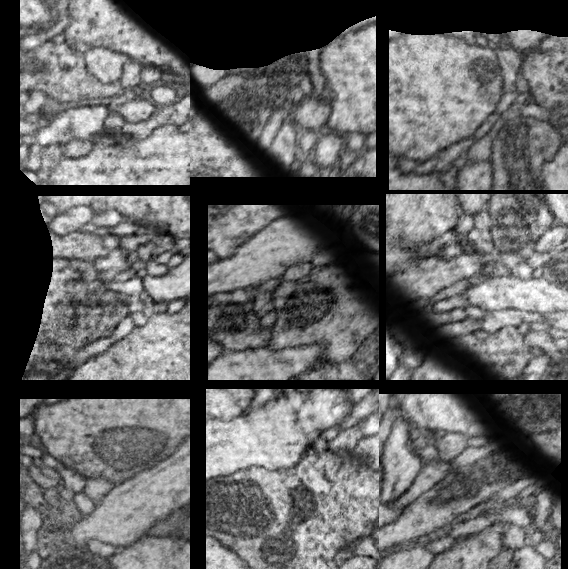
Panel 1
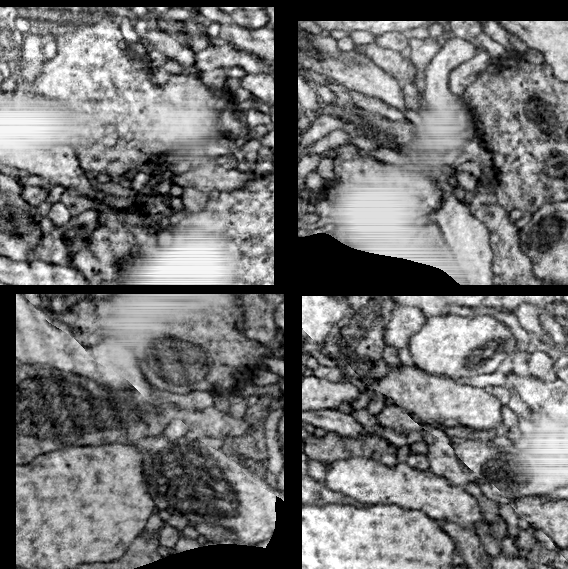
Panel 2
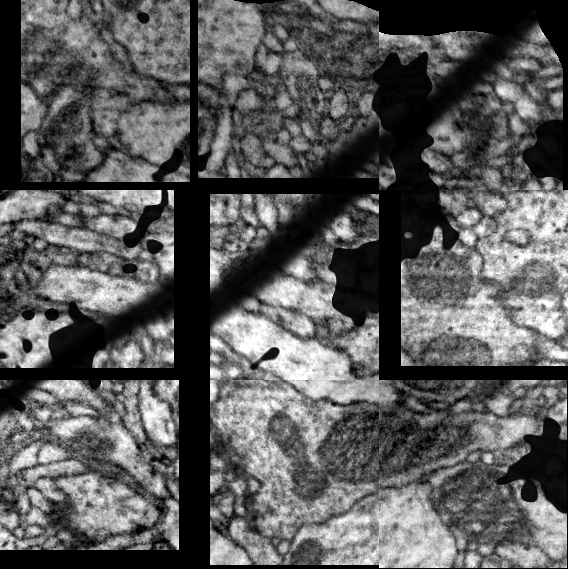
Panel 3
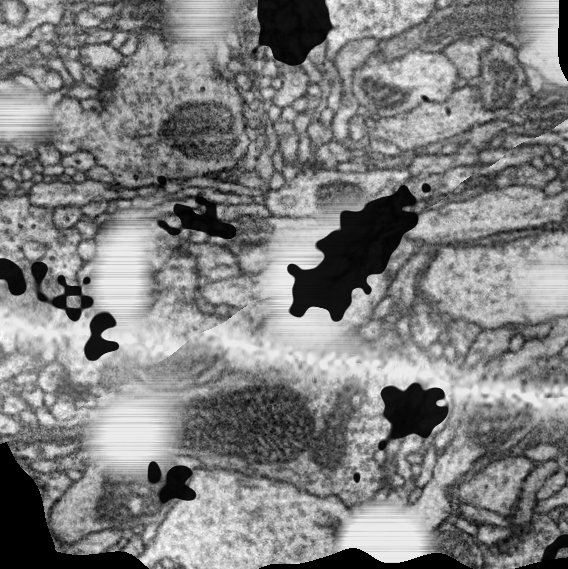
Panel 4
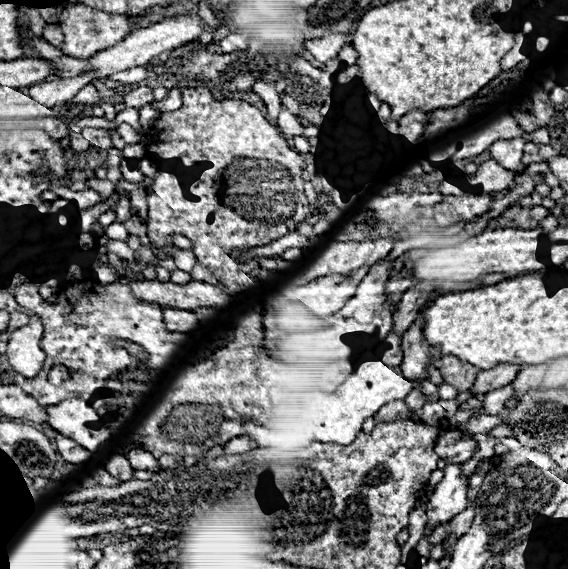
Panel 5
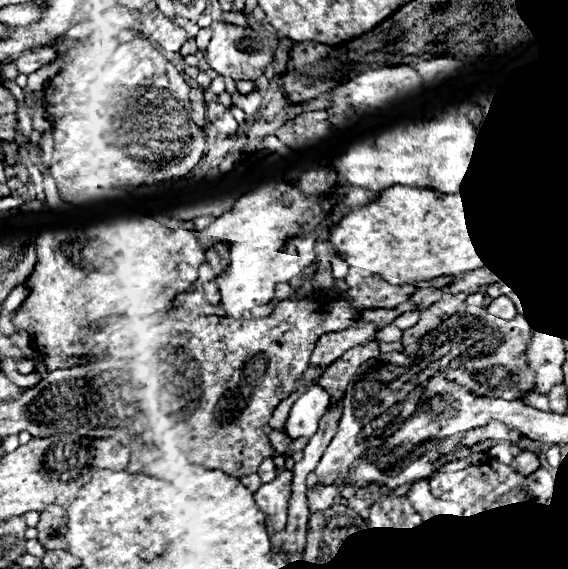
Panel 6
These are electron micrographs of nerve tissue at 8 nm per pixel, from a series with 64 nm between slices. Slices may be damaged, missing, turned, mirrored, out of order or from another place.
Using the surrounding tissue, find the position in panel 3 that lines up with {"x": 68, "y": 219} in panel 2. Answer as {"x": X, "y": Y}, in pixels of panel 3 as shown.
{"x": 358, "y": 236}

